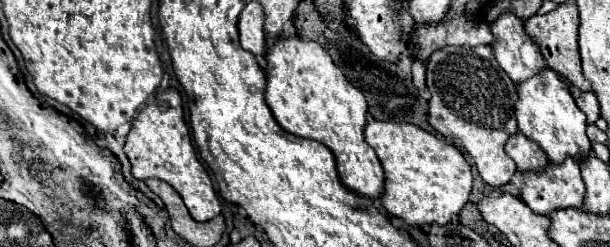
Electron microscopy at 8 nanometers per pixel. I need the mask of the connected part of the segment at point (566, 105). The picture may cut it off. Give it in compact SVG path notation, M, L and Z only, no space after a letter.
M544 68L540 74L516 84L518 102L516 102L516 120L518 130L532 138L548 154L550 162L562 162L566 156L580 160L580 154L590 150L590 140L586 136L586 116L576 106L566 80L550 68Z

